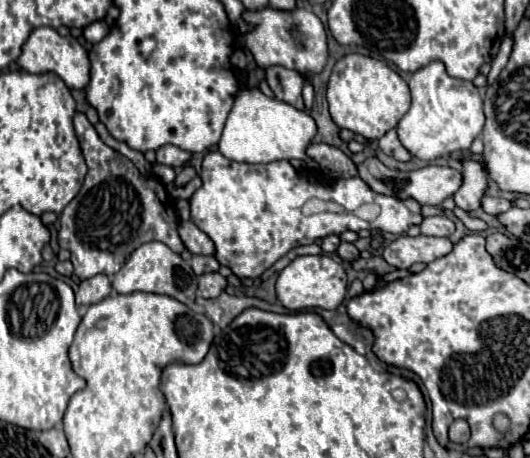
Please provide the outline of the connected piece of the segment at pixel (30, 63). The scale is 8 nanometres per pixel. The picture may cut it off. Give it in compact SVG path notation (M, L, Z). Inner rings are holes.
M42 26L42 28L34 28L28 36L28 40L22 46L22 52L16 60L16 64L32 74L40 74L40 72L54 72L58 74L68 88L78 88L82 90L88 84L88 54L86 50L78 44L76 38L72 36L60 36L54 28Z

